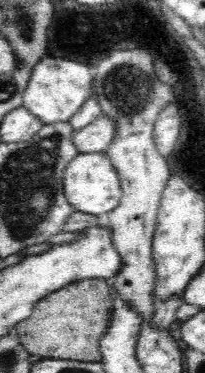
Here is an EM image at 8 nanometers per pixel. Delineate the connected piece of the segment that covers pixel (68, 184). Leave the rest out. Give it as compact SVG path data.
M78 153L66 166L63 172L64 194L74 211L101 215L115 209L122 196L120 177L113 167L109 156L101 153Z

